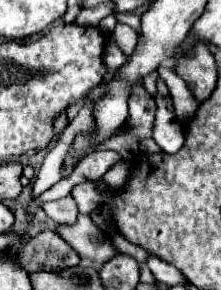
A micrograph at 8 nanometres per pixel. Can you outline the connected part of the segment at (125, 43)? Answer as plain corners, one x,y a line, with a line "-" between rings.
118,23
116,29
114,29
114,33
112,33
112,37
118,41
120,49
122,49
126,55
132,53
132,51
136,49
136,45
138,45
138,35
136,35
136,31
134,31
130,25

